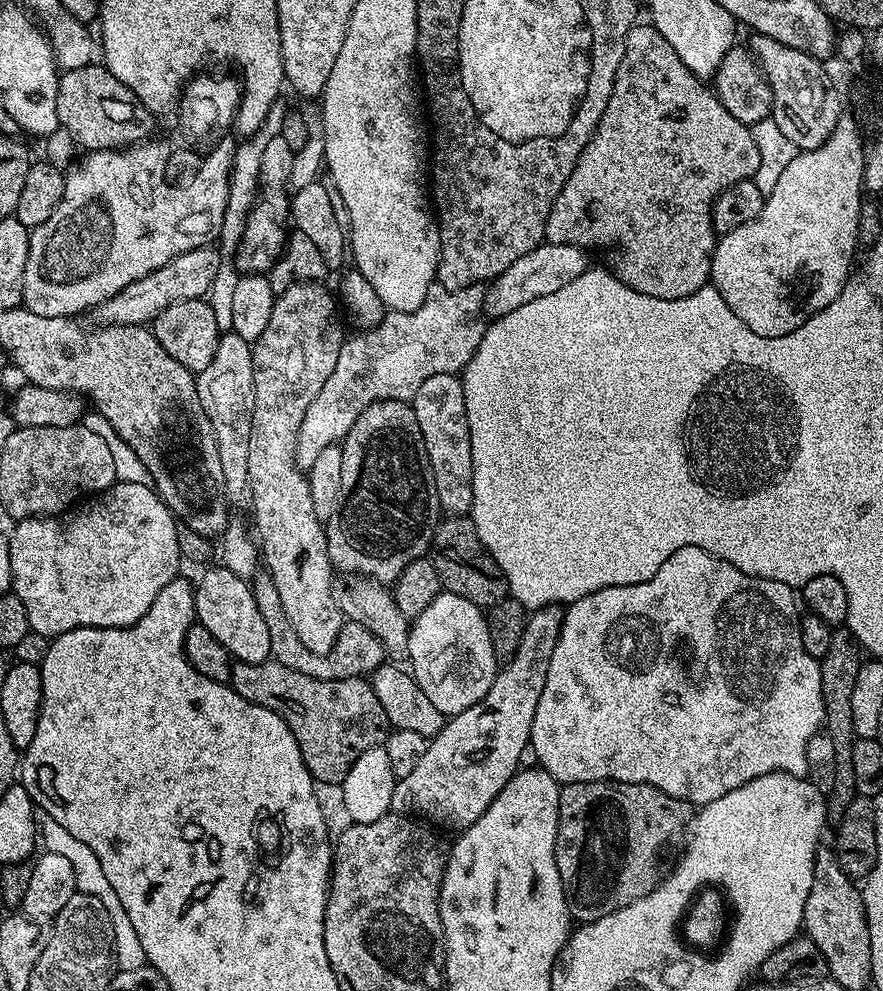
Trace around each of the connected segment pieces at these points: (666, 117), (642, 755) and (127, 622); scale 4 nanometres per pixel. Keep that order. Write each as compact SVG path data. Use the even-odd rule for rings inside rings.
M637 22L628 31L622 62L618 66L612 93L606 102L606 110L596 124L594 134L588 139L588 144L582 150L570 178L566 178L566 186L562 186L558 198L552 203L544 239L550 244L569 244L585 250L617 248L614 271L618 279L626 286L630 286L650 298L662 298L663 300L686 298L690 294L702 290L712 279L712 255L718 239L718 233L712 225L714 202L727 188L734 186L734 182L753 179L758 170L759 161L758 146L754 143L751 127L738 122L738 118L734 118L734 114L730 114L730 110L726 110L726 106L722 106L715 91L690 71L682 62L682 58L678 58L678 54L674 52L674 46L670 46L670 42L666 42L666 38L662 38L662 34L658 34L658 30L652 27L651 23Z
M686 546L682 550L670 554L670 558L666 558L666 562L662 562L662 566L658 566L658 574L654 574L654 578L650 578L646 582L638 582L630 586L606 586L602 590L594 590L594 594L586 594L581 600L575 600L573 604L567 605L558 644L554 646L554 654L550 654L550 670L546 670L546 686L542 686L542 698L538 698L538 710L534 710L530 752L531 755L536 755L535 763L539 767L546 769L562 786L577 784L578 782L594 782L595 780L649 784L674 798L685 800L687 804L693 806L703 806L714 802L714 798L722 798L722 794L730 794L730 790L734 790L762 774L782 771L789 772L795 776L804 776L808 770L810 738L814 738L814 734L825 727L825 720L820 661L810 658L810 654L806 654L806 650L802 647L802 634L800 633L801 615L797 593L790 586L786 586L782 582L770 582L766 578L758 578L757 576L746 574L742 570L735 568L730 562L726 562L717 556L711 556L709 552L702 550L698 546Z
M117 482L107 488L105 492L81 503L79 508L80 512L73 511L71 514L64 514L59 518L31 516L29 520L15 521L10 538L11 591L15 592L18 598L22 598L22 606L26 606L26 618L30 618L32 631L49 638L61 636L75 628L128 628L131 624L137 624L146 614L146 610L150 610L150 606L154 606L154 598L158 598L158 594L162 594L162 590L171 580L177 579L179 572L176 571L179 570L180 564L182 565L180 532L178 527L176 528L177 517L173 516L172 511L164 505L164 500L155 487L134 482Z

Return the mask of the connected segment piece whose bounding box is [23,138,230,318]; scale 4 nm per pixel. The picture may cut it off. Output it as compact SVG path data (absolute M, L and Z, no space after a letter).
M154 138L149 142L133 144L123 150L88 152L85 155L85 160L81 162L80 168L74 169L72 173L69 171L65 175L62 202L58 202L54 214L50 214L50 218L46 218L46 222L42 222L42 226L33 228L30 232L30 254L26 258L23 307L29 308L34 314L42 314L42 318L77 317L80 314L78 312L84 312L87 308L88 311L95 309L97 304L106 302L114 294L118 294L126 286L130 286L130 282L158 270L158 266L164 266L166 262L172 261L178 254L185 253L186 250L209 247L219 239L222 222L225 221L225 218L220 216L220 212L204 212L204 208L220 208L220 204L226 204L229 201L230 179L224 176L222 162L217 164L216 172L208 172L208 181L200 180L200 184L196 184L196 188L200 188L200 200L196 200L196 208L168 208L168 204L164 204L164 200L172 199L172 196L168 195L171 193L171 189L161 189L163 150L160 139Z

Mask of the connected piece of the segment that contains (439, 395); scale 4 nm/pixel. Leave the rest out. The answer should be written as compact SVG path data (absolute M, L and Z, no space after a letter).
M434 374L434 378L426 378L426 382L418 386L418 394L412 397L410 403L414 418L418 418L418 430L422 430L426 454L430 458L441 513L469 515L472 510L474 458L470 454L470 426L466 422L463 379L456 374Z

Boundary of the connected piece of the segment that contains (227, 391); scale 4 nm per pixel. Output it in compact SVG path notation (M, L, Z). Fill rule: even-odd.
M231 331L221 335L218 350L210 366L206 366L206 370L202 370L196 376L196 389L198 398L202 402L202 410L206 410L218 438L218 455L222 462L224 490L232 498L235 498L240 491L243 493L248 486L255 373L252 344Z

